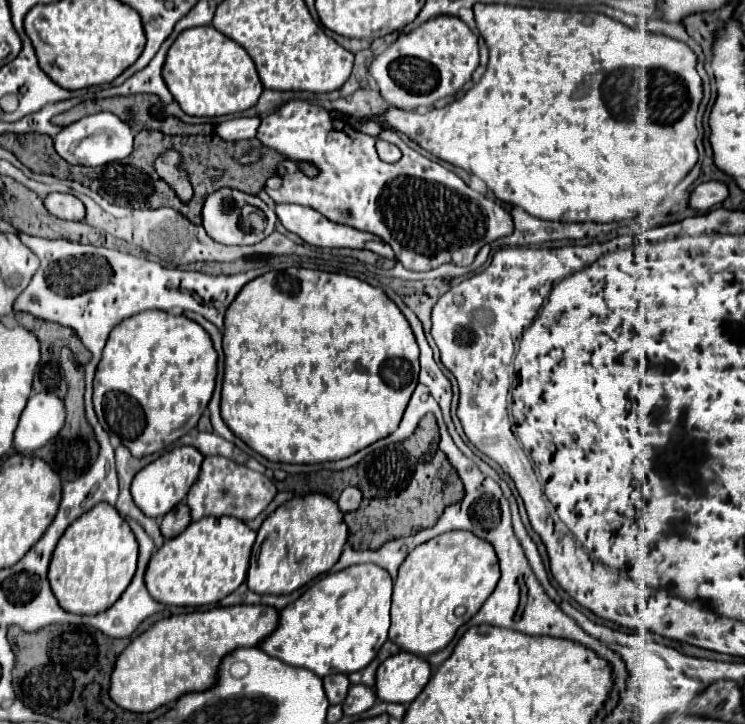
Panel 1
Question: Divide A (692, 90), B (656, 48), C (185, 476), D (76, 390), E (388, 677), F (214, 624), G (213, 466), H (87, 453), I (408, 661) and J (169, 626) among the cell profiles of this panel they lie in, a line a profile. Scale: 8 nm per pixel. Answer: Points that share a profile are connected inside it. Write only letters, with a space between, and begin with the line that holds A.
A B
C
D H
E I
F J
G

